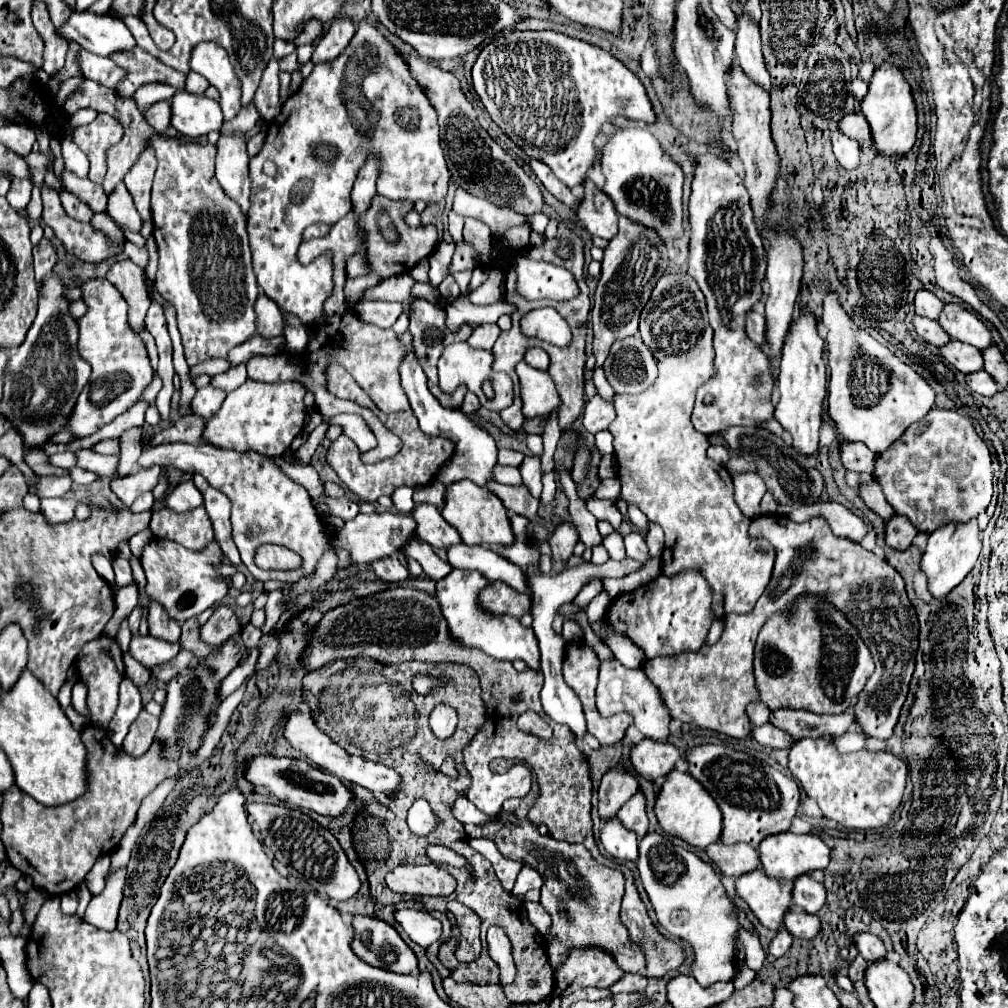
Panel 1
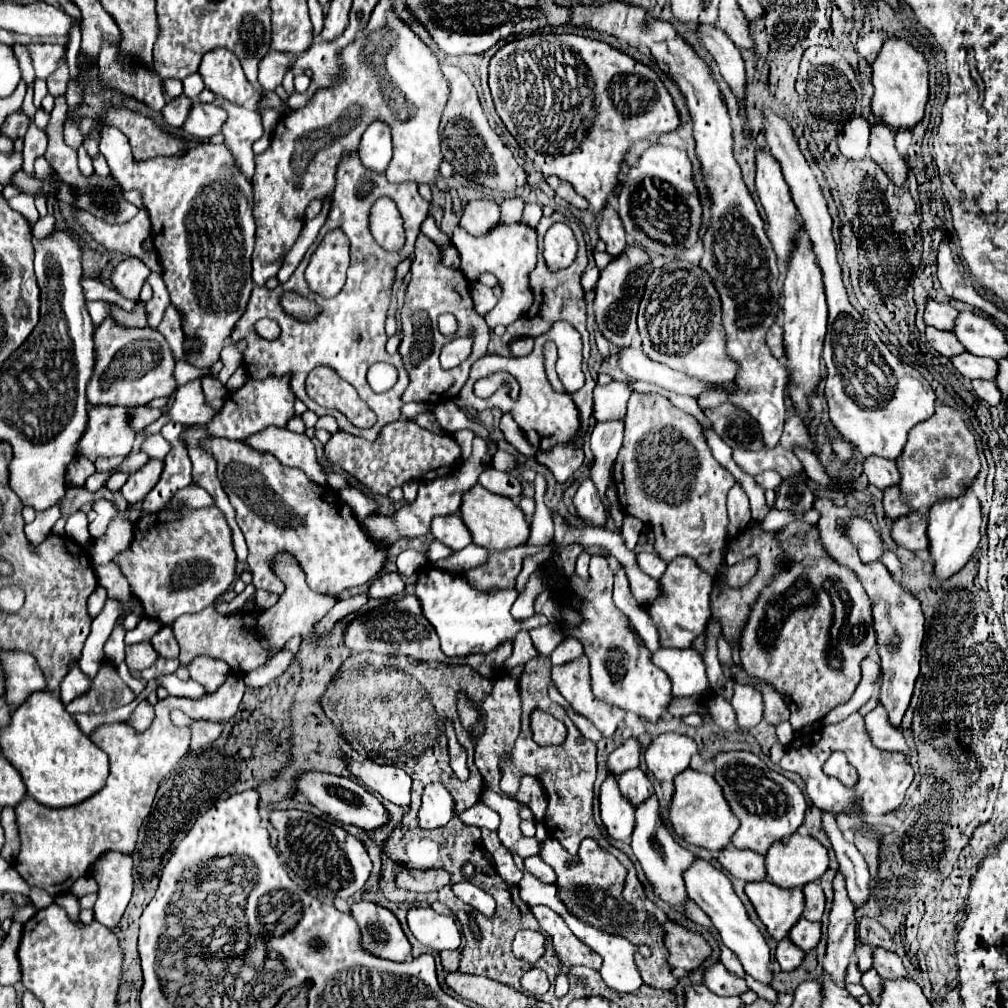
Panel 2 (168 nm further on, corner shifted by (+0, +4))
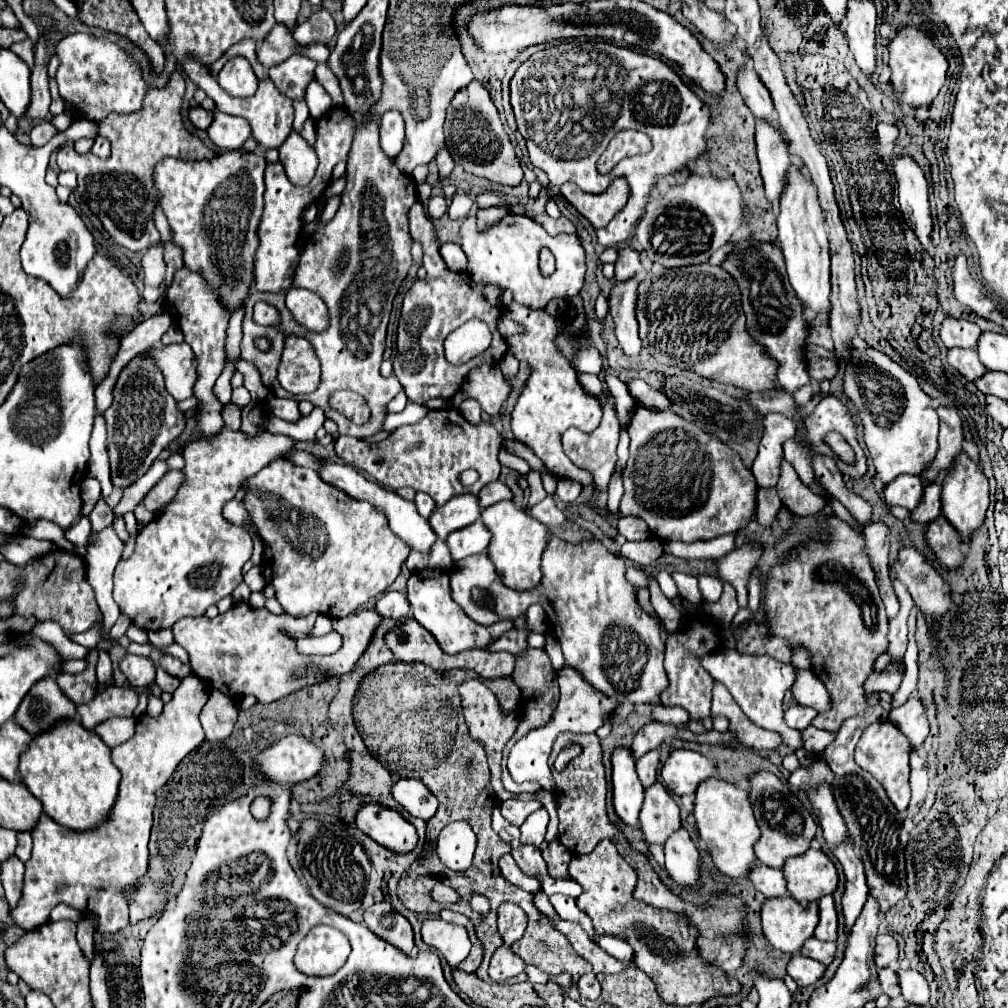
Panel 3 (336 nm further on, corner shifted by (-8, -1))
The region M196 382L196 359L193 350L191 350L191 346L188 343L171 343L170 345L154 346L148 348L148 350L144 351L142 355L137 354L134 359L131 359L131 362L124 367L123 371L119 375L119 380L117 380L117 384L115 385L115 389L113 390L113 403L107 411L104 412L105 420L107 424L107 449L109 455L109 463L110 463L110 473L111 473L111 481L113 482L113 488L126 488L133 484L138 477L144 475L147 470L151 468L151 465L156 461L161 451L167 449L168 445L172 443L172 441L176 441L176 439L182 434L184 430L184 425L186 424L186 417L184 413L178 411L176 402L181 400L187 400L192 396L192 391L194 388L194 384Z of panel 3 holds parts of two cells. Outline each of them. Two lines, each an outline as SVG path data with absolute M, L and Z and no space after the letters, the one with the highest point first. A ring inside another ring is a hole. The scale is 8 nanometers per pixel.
M188 343L154 346L144 351L141 358L152 362L159 370L167 394L176 402L192 396L196 382L196 359Z
M140 354L121 371L113 395L111 407L104 412L111 481L113 488L126 488L143 476L161 451L182 434L186 417L178 411L176 400L167 394L159 370Z

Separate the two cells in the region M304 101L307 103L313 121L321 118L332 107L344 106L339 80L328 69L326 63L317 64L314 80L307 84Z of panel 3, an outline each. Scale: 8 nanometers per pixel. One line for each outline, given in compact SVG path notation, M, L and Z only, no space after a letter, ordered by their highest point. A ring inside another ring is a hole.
M326 63L317 64L314 71L314 80L327 90L332 100L332 107L344 106L342 91L340 90L339 80L336 75L326 66Z
M311 80L307 84L304 101L307 103L310 117L313 121L321 118L326 111L330 111L330 108L332 108L332 100L329 93L327 93L327 90L317 80Z

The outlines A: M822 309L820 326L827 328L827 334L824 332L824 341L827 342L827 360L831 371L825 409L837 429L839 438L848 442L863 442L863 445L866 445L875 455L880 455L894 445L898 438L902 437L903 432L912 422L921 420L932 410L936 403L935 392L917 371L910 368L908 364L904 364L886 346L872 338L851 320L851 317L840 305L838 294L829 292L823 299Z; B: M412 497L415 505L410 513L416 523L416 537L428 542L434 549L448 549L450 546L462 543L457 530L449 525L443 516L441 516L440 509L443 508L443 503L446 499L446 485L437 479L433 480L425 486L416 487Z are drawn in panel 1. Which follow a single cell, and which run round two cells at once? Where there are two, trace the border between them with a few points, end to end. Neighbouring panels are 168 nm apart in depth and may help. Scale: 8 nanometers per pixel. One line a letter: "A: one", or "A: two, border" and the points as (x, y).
A: one
B: two, border (415, 504), (427, 502), (434, 504), (439, 509)

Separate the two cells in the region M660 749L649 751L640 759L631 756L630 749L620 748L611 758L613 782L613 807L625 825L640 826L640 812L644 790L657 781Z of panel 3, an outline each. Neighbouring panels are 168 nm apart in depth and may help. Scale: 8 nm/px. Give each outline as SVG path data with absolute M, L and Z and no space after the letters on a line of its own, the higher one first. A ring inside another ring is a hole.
M620 748L614 751L613 758L611 758L612 782L613 782L613 807L615 813L619 815L619 819L625 825L633 827L640 826L640 812L644 802L644 790L642 783L639 781L639 776L636 772L636 759L632 758L630 749Z
M654 749L649 751L646 755L643 755L642 758L636 759L636 772L639 776L639 781L642 783L643 790L651 787L657 781L657 767L660 764L659 760L660 749Z

